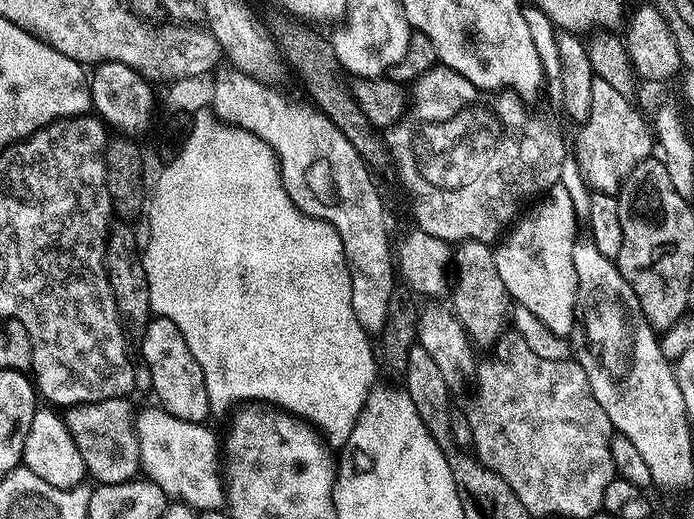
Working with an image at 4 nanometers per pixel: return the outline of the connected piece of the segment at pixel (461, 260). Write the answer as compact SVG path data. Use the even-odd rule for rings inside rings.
M482 240L457 243L454 248L454 272L454 287L450 292L451 311L460 320L473 345L494 343L504 328L504 322L506 326L506 317L510 312L510 297L502 278L498 278L495 251Z

